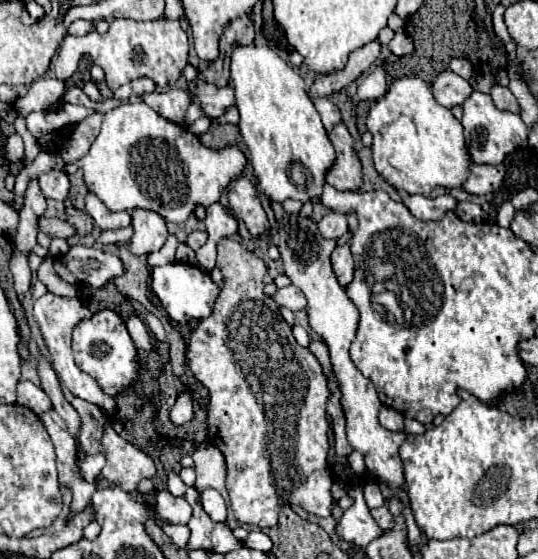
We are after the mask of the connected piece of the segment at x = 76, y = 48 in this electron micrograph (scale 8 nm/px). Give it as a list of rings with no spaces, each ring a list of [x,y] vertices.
[[[160,16],[156,20],[138,22],[130,18],[114,18],[106,34],[100,36],[66,36],[60,52],[56,56],[54,72],[58,80],[68,80],[76,70],[78,62],[86,53],[92,56],[94,64],[98,64],[106,72],[106,84],[110,90],[116,90],[132,80],[150,78],[156,82],[160,90],[172,88],[176,80],[182,76],[184,66],[188,64],[188,34],[182,30],[178,20]]]

